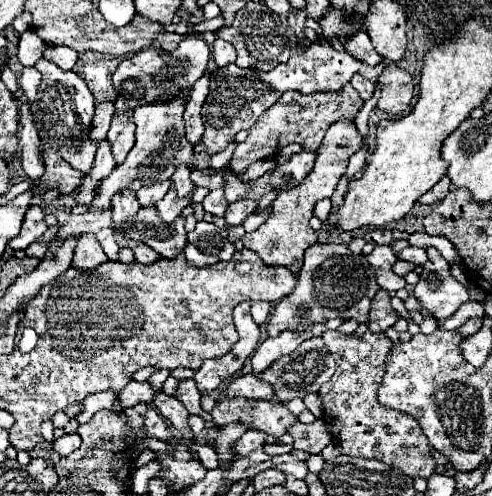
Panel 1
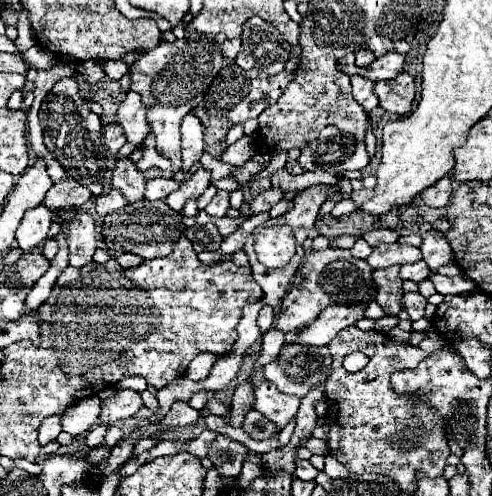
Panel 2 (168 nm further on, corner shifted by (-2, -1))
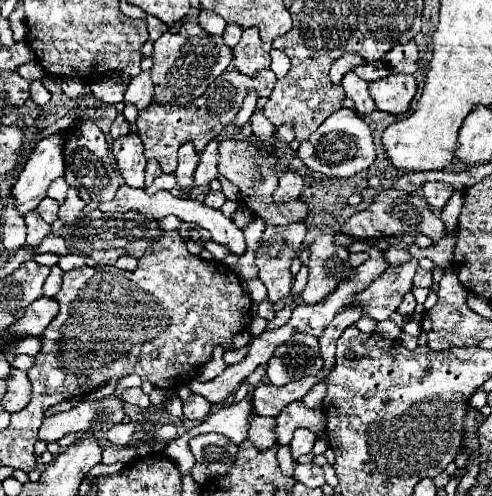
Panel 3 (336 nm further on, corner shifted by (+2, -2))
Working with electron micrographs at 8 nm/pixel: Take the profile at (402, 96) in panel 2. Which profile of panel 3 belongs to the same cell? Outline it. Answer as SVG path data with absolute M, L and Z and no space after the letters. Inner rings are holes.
M390 75L370 83L370 95L380 111L402 115L410 109L410 103L418 91L414 75Z

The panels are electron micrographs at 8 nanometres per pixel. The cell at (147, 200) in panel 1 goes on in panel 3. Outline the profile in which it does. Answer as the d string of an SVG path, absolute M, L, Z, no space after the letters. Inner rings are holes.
M162 173L162 175L160 175L160 177L156 177L156 179L154 179L154 183L146 189L146 193L154 195L154 193L158 193L158 191L162 191L162 189L170 191L174 185L176 185L176 177L174 177L174 175L166 175L166 173Z

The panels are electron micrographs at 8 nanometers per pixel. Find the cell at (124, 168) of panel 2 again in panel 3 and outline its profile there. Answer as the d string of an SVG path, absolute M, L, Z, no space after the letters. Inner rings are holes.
M132 133L126 137L118 137L112 143L112 153L116 157L118 169L126 181L128 187L144 187L144 147L142 139Z

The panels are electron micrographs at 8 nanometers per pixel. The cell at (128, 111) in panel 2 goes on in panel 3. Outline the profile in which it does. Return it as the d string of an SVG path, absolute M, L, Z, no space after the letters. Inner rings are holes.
M142 71L138 77L134 77L128 85L128 91L124 95L126 105L136 105L138 111L146 109L152 103L154 97L154 85L150 81L150 73Z

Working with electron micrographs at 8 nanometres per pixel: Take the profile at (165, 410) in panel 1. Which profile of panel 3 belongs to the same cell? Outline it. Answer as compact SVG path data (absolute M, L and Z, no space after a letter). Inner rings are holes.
M136 387L136 389L124 389L124 391L120 393L120 397L122 397L126 403L136 405L136 407L140 407L140 409L150 407L150 399L148 399L148 395L146 395L140 387Z

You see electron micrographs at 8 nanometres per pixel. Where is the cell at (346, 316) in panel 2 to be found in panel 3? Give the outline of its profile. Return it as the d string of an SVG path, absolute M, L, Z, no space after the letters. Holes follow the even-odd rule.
M410 259L404 265L388 267L368 289L356 295L352 305L362 307L364 315L370 315L376 321L388 319L396 307L402 303L402 297L412 289L412 279L418 271L418 259Z

